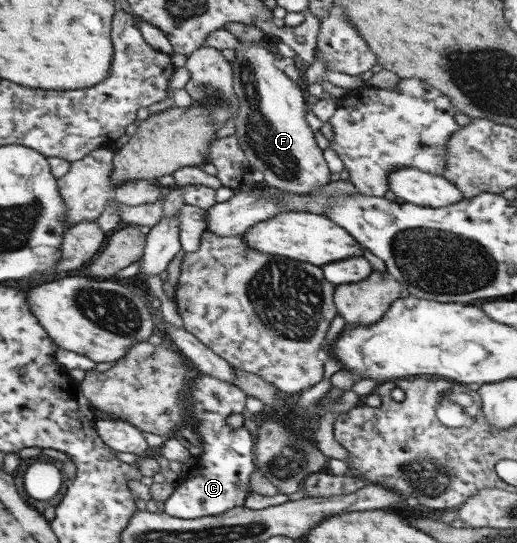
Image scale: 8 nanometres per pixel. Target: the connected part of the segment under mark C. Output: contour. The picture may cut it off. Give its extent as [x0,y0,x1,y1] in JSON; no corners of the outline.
[163,372,255,520]

